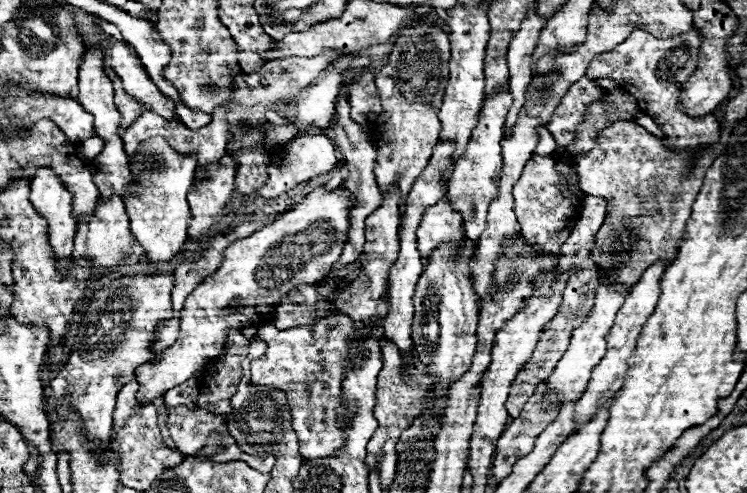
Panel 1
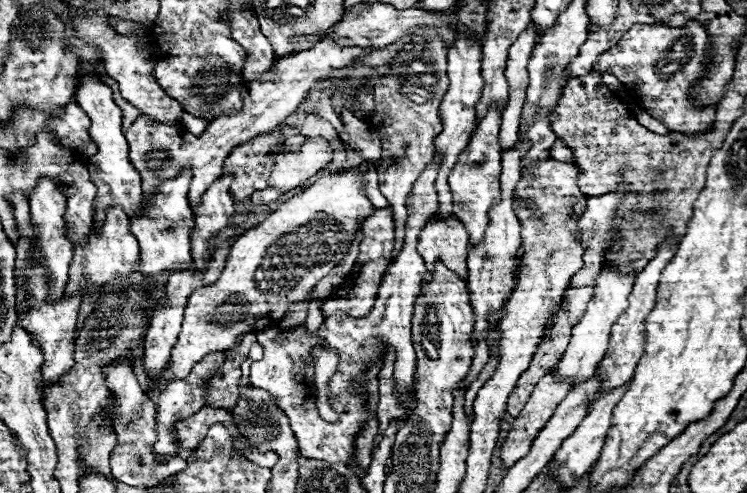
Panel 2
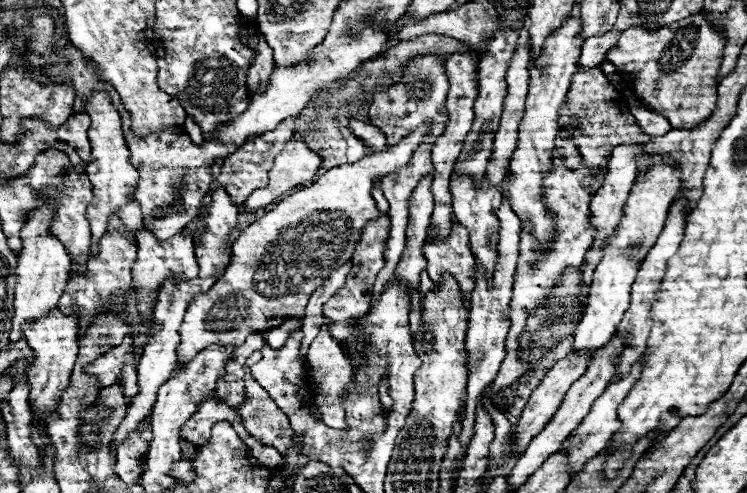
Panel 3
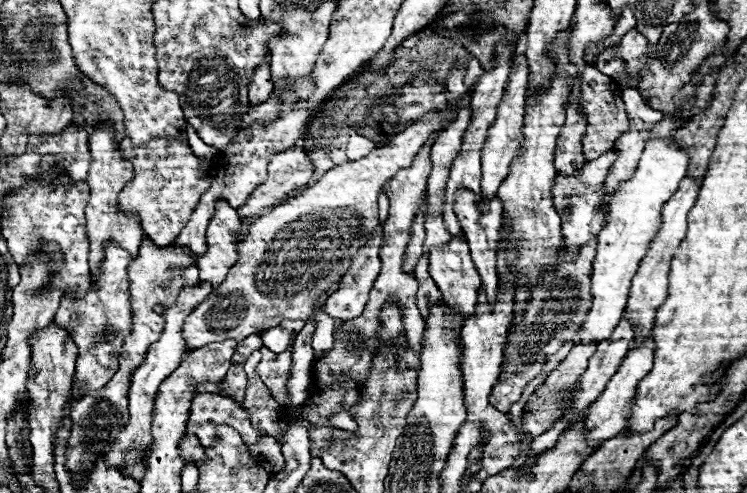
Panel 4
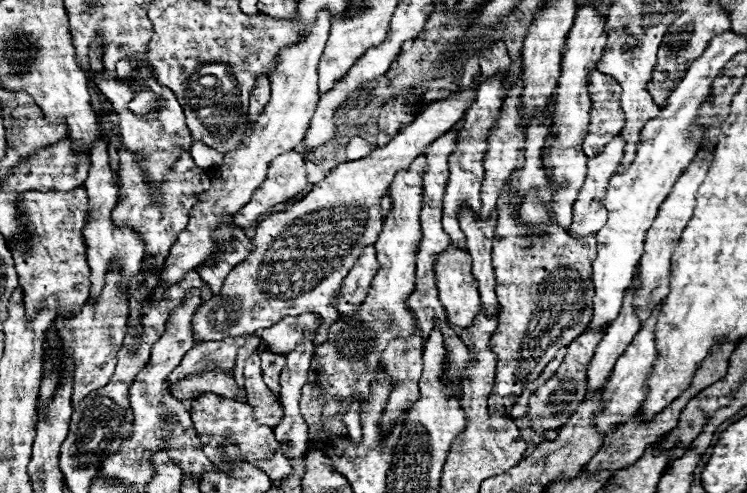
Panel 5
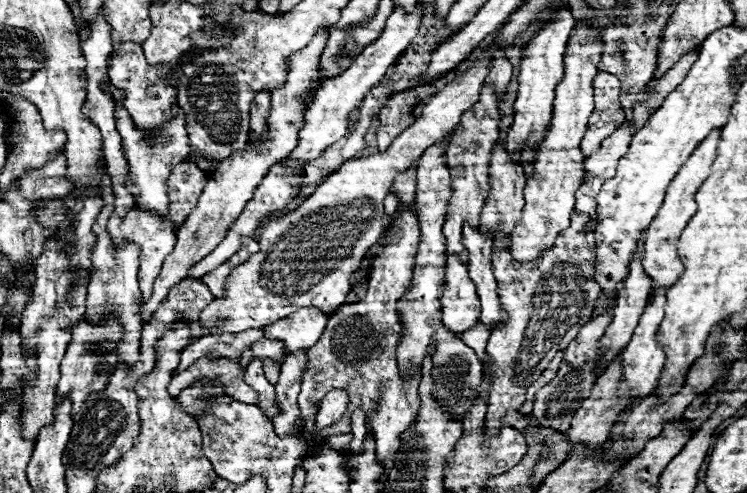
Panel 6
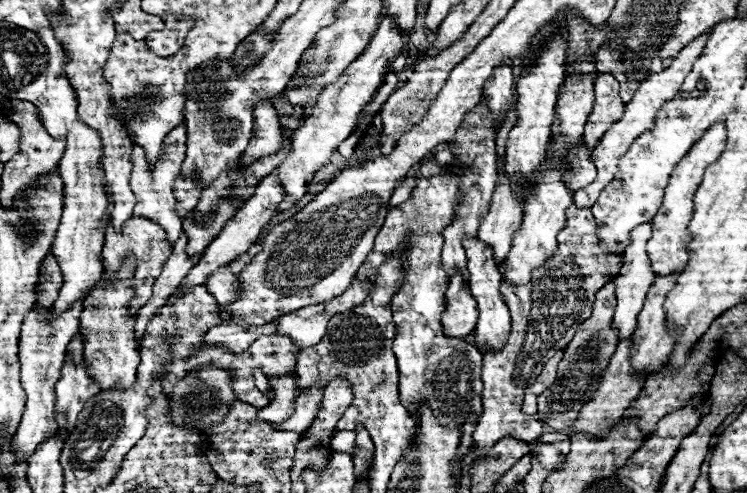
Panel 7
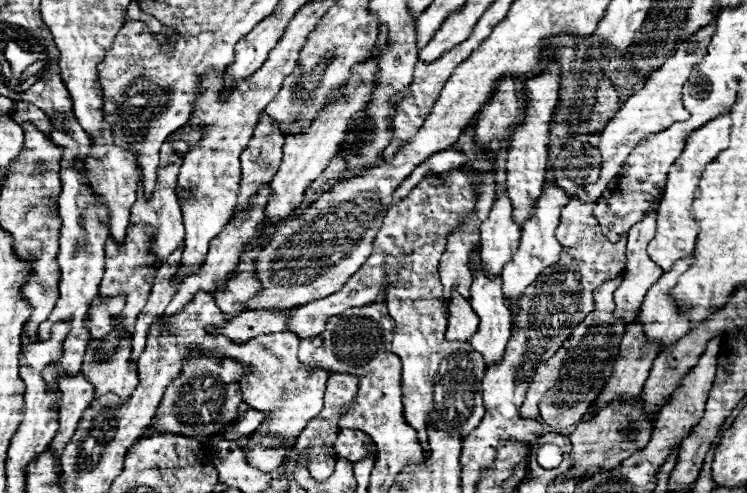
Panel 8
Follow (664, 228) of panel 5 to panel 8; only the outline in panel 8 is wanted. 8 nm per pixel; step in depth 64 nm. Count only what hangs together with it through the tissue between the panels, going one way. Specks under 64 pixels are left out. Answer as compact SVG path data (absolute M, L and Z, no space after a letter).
M722 114L708 122L706 126L698 128L692 132L688 138L680 158L674 162L668 174L668 182L658 206L658 216L656 216L656 236L648 244L648 256L664 270L668 272L676 260L682 260L684 256L690 256L694 252L694 240L698 236L698 226L692 216L692 202L698 190L698 180L712 160L728 146L728 136L730 136L730 116Z

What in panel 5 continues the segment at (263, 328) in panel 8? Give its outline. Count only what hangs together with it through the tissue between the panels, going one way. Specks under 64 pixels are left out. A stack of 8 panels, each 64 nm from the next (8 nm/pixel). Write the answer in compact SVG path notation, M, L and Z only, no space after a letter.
M246 336L196 344L192 350L186 352L180 366L174 372L170 372L166 380L168 390L172 390L174 384L178 384L180 380L184 380L184 376L190 376L190 374L230 370L234 366L236 352L240 346L244 346L244 342L246 342Z

